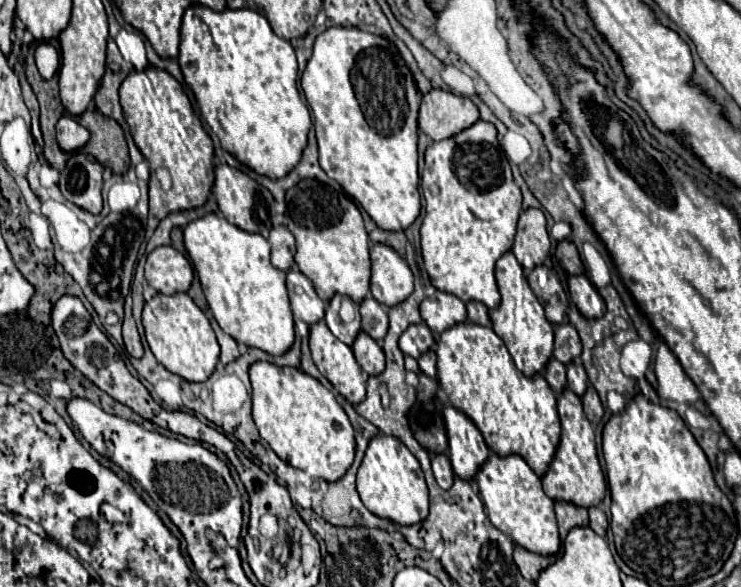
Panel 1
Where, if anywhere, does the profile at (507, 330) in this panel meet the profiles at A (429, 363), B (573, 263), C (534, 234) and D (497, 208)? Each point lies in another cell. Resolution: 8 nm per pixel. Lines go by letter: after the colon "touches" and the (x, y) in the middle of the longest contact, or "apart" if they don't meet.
A: apart
B: apart
C: touches (519, 263)
D: touches (495, 279)

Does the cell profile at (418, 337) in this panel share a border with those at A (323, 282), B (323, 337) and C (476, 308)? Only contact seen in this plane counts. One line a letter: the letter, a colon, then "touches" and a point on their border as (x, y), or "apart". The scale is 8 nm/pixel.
A: apart
B: apart
C: apart

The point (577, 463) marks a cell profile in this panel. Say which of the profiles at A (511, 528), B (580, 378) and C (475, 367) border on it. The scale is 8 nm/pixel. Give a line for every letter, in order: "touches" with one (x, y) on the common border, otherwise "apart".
A: touches (544, 490)
B: touches (573, 391)
C: touches (559, 436)

